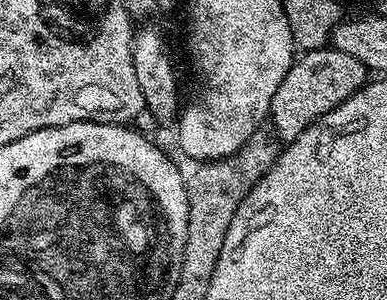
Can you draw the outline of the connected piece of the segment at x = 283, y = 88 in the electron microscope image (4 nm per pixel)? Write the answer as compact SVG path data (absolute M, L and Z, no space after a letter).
M328 45L316 51L302 52L292 62L289 73L285 73L285 81L281 81L281 85L277 85L277 93L273 93L269 123L273 128L274 134L284 144L292 143L302 131L309 129L309 125L313 125L317 120L328 115L333 109L337 109L337 105L341 105L349 97L353 97L353 93L360 91L363 84L368 82L368 79L367 66L361 61L349 57L349 53L341 53L336 47Z

